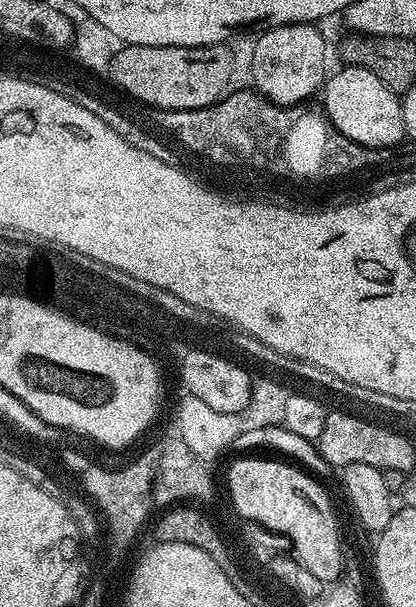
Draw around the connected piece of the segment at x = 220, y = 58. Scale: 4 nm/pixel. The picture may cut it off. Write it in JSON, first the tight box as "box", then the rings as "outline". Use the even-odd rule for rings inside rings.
{"box":[108,44,234,109],"outline":[[[229,44],[221,45],[201,45],[200,47],[176,47],[175,45],[124,45],[123,50],[114,55],[108,70],[108,77],[111,77],[124,92],[130,97],[135,97],[134,101],[143,105],[150,105],[154,109],[200,109],[208,108],[210,105],[218,103],[227,92],[226,87],[230,83],[232,71],[234,69],[234,59],[230,55]]]}

